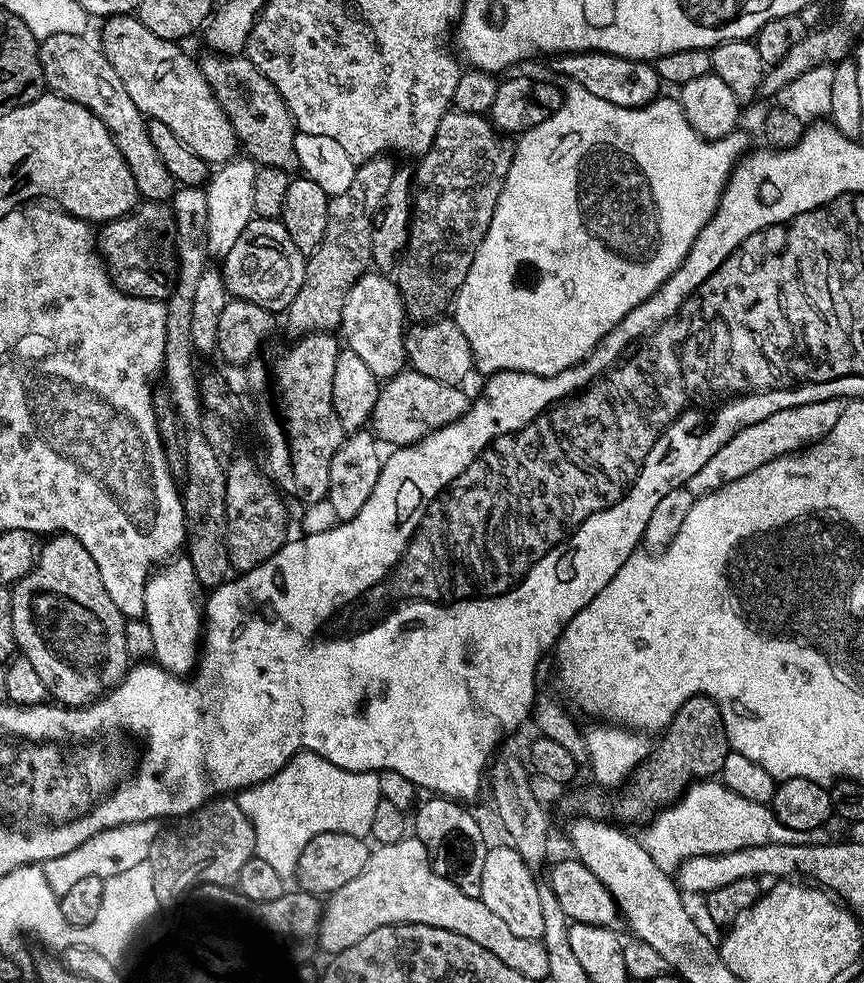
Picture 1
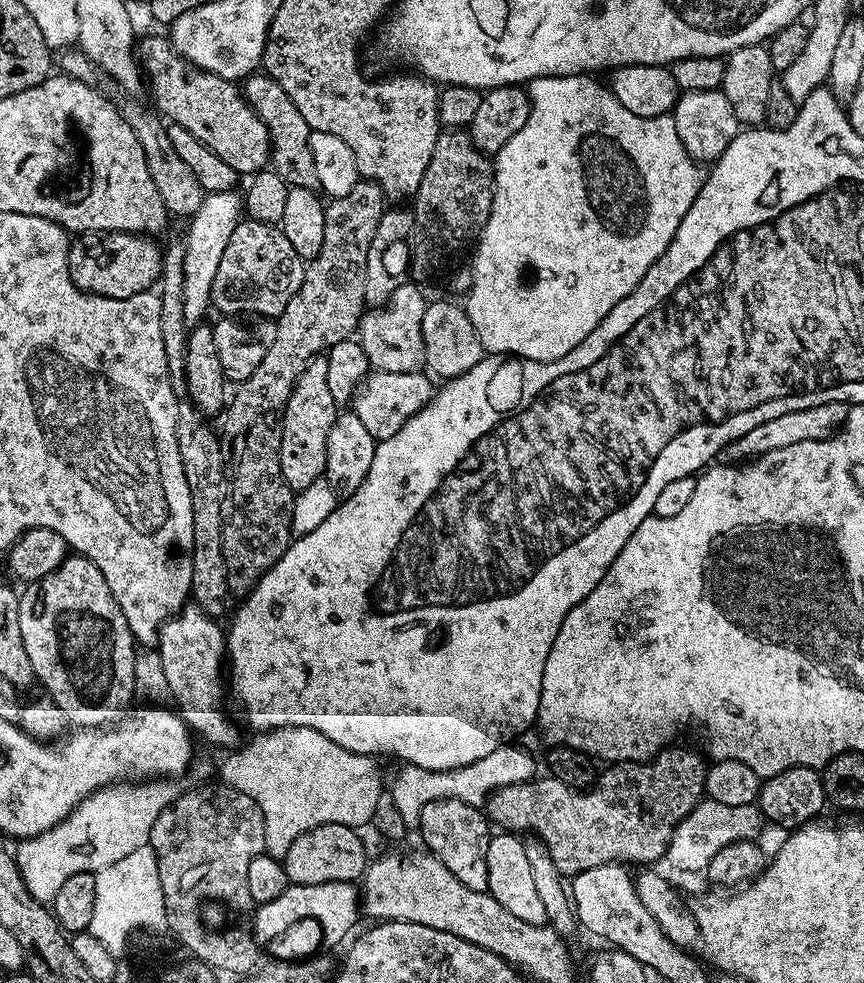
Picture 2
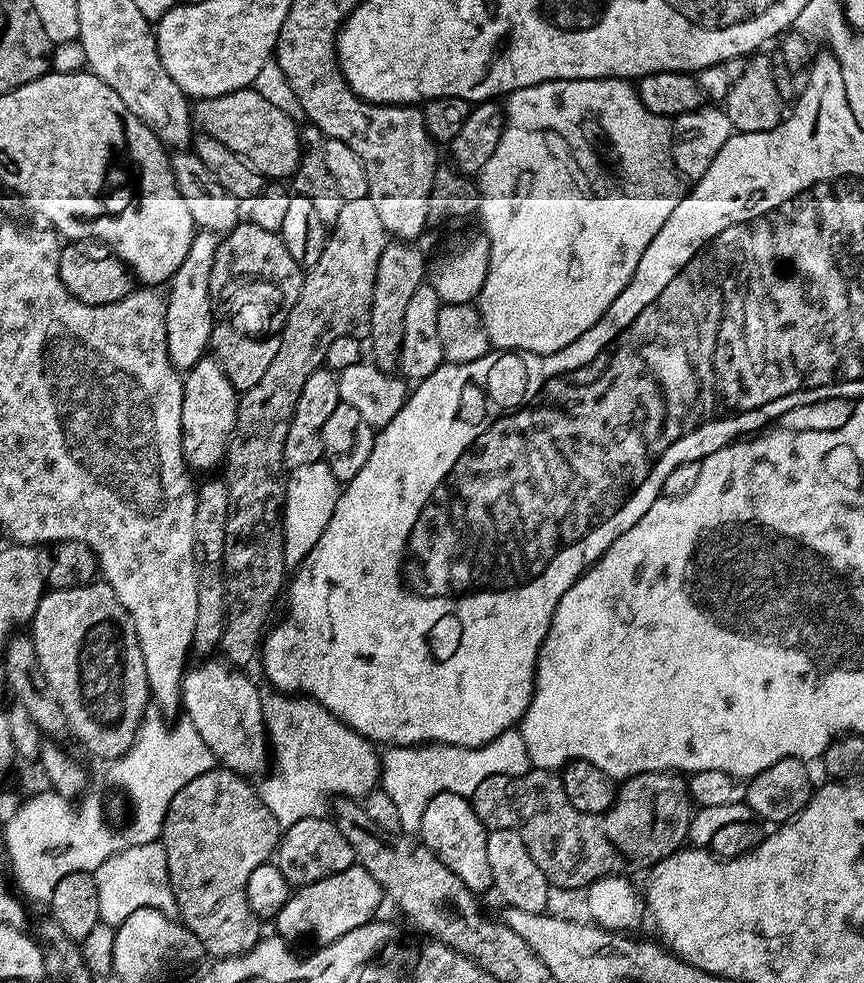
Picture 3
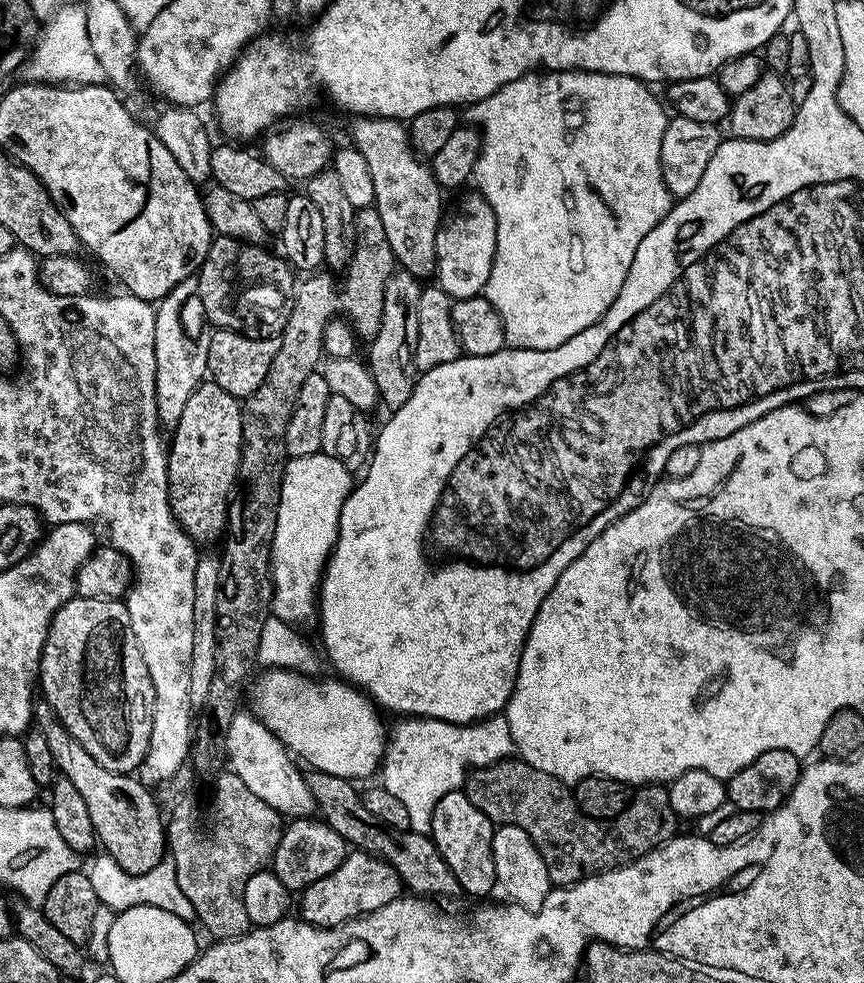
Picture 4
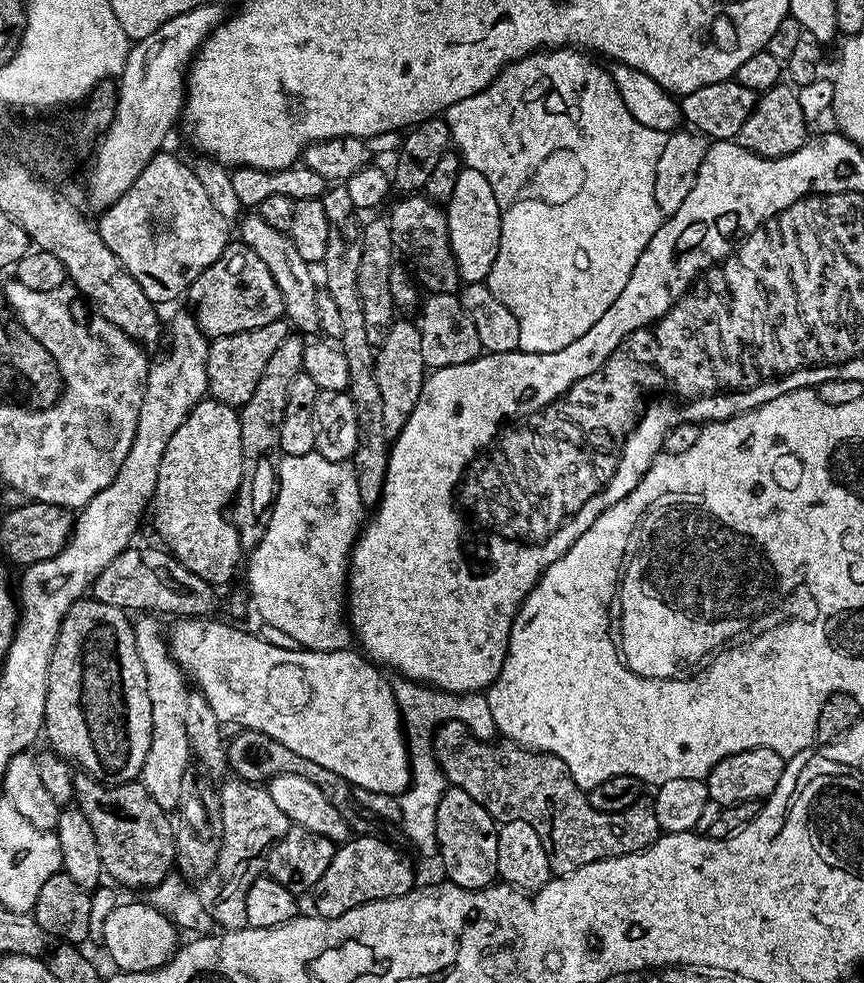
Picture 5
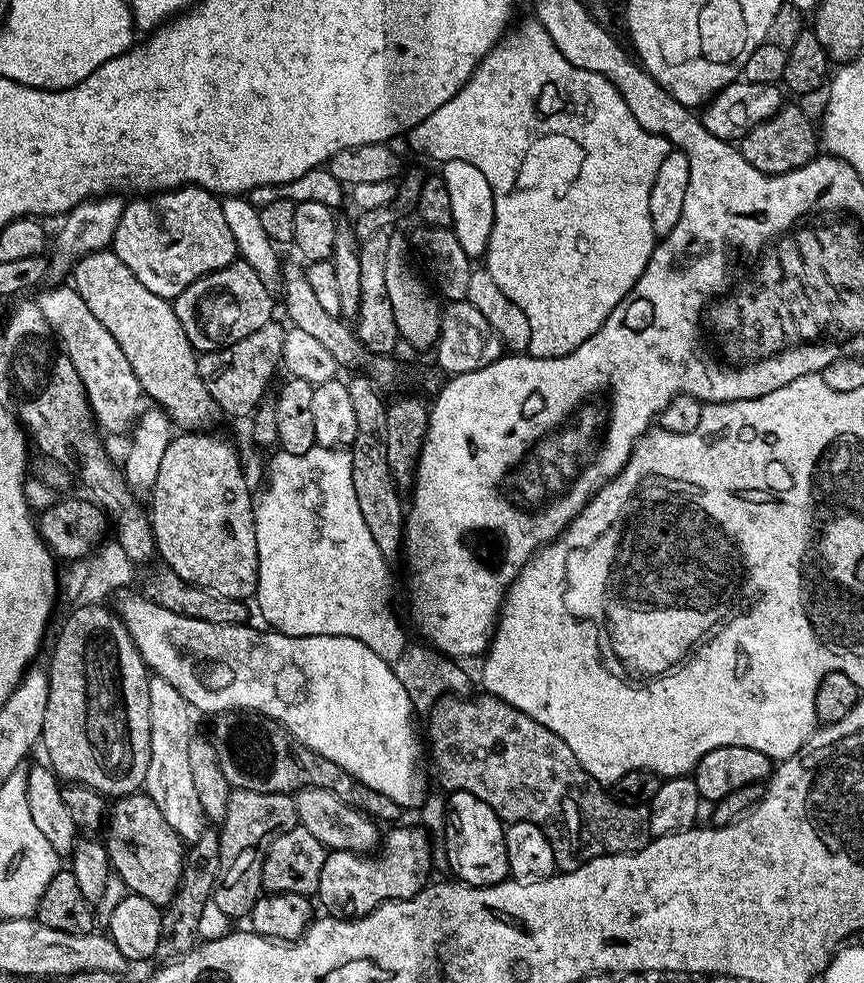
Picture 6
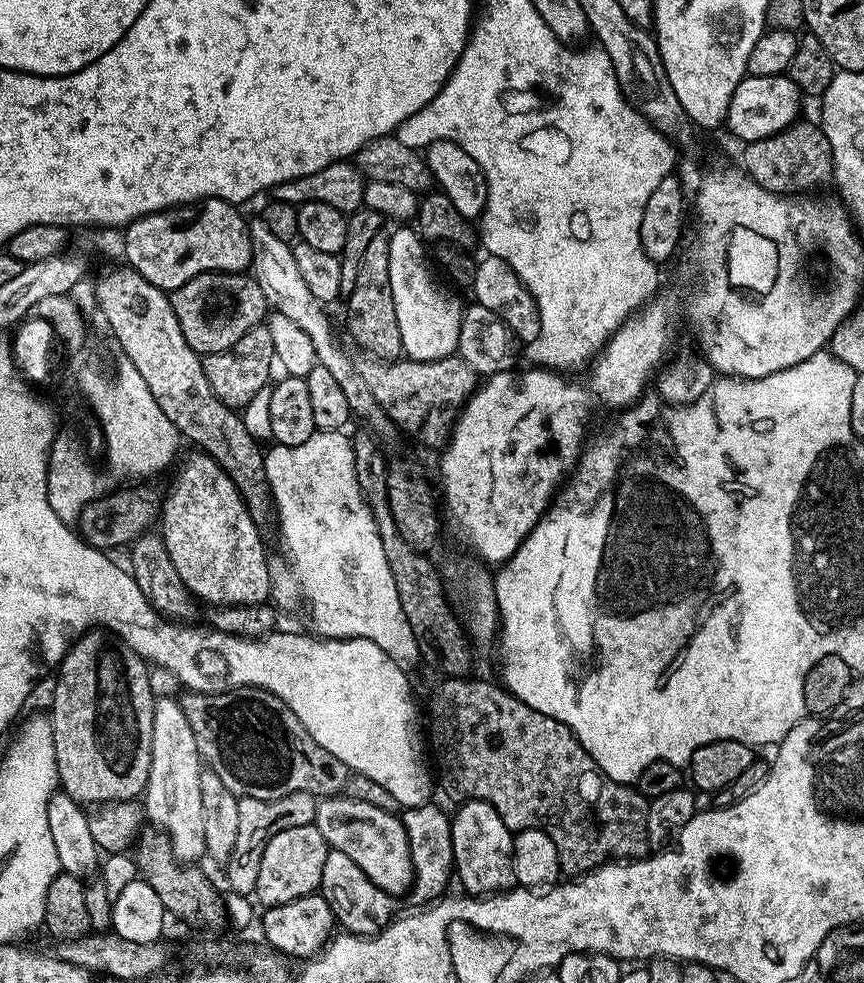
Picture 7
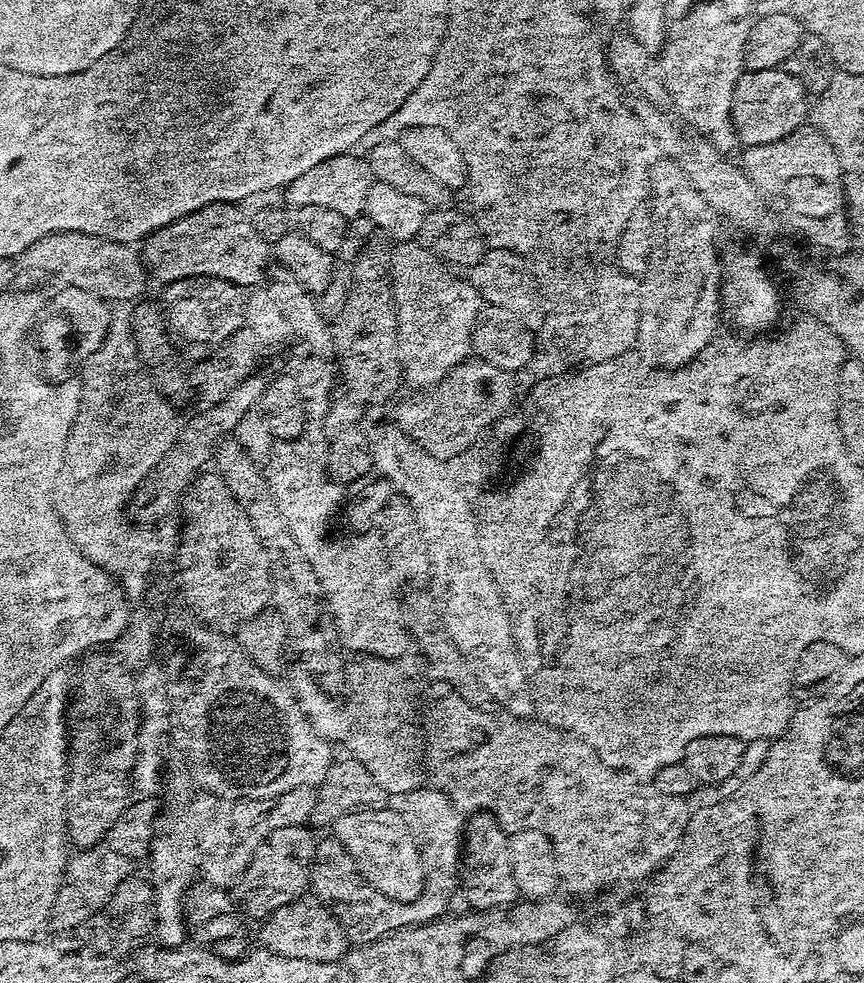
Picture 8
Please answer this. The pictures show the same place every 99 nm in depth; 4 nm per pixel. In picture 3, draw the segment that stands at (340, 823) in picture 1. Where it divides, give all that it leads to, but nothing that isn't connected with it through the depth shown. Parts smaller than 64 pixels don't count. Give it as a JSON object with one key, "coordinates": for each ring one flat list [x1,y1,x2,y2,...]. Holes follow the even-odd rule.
{"coordinates":[[269,684,261,685,257,692,265,731,268,733,270,754,273,763,276,762,276,770,259,784,258,791,283,829,303,818,324,816,328,796,338,794,348,798,363,798,377,787,381,779,382,760,371,741,358,735,312,697,283,693]]}

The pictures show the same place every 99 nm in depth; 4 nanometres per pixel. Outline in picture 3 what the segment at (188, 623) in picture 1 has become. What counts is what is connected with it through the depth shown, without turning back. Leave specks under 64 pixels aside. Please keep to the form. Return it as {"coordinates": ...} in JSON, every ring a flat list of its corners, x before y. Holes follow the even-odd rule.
{"coordinates":[[208,658,205,664,189,667,180,684,180,702,183,715,202,734,202,742,210,746,212,753,223,767,233,772,249,774,269,763,270,747,265,731,262,705,257,685,243,676,239,667,223,658]]}

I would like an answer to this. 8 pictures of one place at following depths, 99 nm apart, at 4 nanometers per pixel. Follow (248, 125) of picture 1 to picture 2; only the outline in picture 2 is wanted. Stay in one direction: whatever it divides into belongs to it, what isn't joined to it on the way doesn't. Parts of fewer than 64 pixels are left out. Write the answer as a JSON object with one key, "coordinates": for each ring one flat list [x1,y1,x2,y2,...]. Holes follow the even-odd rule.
{"coordinates":[[253,74,243,81,242,91,244,99,255,110,262,122,266,122,266,130,270,134,272,155,270,157,271,171,287,182,289,188,319,189,318,174,314,167,314,154,310,152,310,138,312,127,302,118,298,106,290,102,290,94,274,82,274,78,267,74]]}

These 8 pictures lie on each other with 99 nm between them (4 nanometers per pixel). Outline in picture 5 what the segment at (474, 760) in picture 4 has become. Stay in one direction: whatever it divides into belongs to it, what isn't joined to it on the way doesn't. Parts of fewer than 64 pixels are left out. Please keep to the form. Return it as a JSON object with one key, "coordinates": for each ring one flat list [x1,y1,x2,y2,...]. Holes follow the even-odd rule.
{"coordinates":[[399,674,395,675,390,683,396,705,400,710,401,721,408,731,409,765,412,770,412,780,408,789,398,798,402,806,400,827,420,855,435,859,439,855,437,846,438,802,441,801,448,783,432,749,434,733,441,724,447,721,460,721,478,739,491,741,497,735,496,719,483,693,469,692,465,696,457,696,455,693,443,692,431,685,409,680]]}

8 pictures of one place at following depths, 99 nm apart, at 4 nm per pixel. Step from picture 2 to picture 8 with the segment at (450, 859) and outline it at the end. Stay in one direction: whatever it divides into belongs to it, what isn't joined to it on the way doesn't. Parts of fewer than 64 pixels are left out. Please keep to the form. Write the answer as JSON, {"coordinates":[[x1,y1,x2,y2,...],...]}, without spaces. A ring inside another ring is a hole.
{"coordinates":[[489,812,475,813,466,824,466,839,462,845,462,896,463,892,472,907,469,909,480,914,495,908,511,909,521,899,518,878,514,874,512,841]]}

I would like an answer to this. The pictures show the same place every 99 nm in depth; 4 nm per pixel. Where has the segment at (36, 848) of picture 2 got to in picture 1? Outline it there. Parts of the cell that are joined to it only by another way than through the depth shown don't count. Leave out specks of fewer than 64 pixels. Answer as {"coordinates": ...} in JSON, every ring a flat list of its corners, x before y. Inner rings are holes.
{"coordinates":[[143,820,120,824,116,828,103,828,98,834,86,838,77,848,62,854,58,858,45,860,42,865,42,880,53,892,53,897,59,898,74,886,81,878,98,876,107,878,114,874,122,874,122,870,130,870,130,866,145,863,150,854,150,846,154,846,154,838,160,833,161,821]]}

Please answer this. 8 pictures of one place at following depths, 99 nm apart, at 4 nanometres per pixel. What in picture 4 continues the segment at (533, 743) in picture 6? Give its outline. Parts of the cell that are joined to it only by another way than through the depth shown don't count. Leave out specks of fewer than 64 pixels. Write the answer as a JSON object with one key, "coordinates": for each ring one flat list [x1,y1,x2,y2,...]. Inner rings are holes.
{"coordinates":[[509,758,491,764,488,767,475,769,467,777,466,795,482,814,486,814,493,825,513,824,522,826,526,834,538,846,542,858,546,862,548,877,553,885,567,886,585,880,588,876,594,876,597,872,606,872,609,868,619,868,622,864,628,864,639,856,653,852,660,847,665,840,677,835,678,818,674,814,674,806,670,806,670,794,663,784,646,784,637,787,632,794,632,801,613,820,595,820,582,810,578,810,576,798,571,787,568,788,563,779,558,776,546,774,544,769,530,766,528,761,519,758]]}

